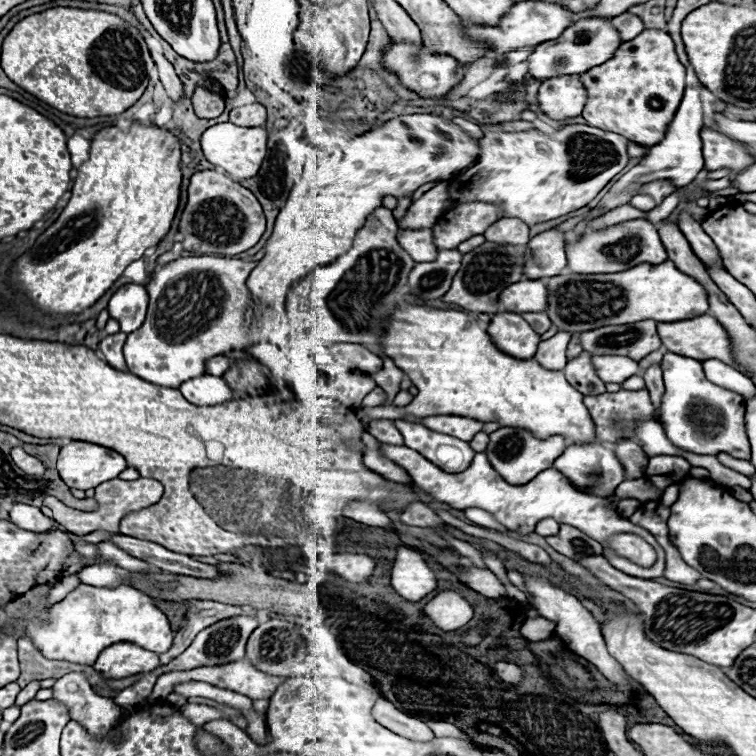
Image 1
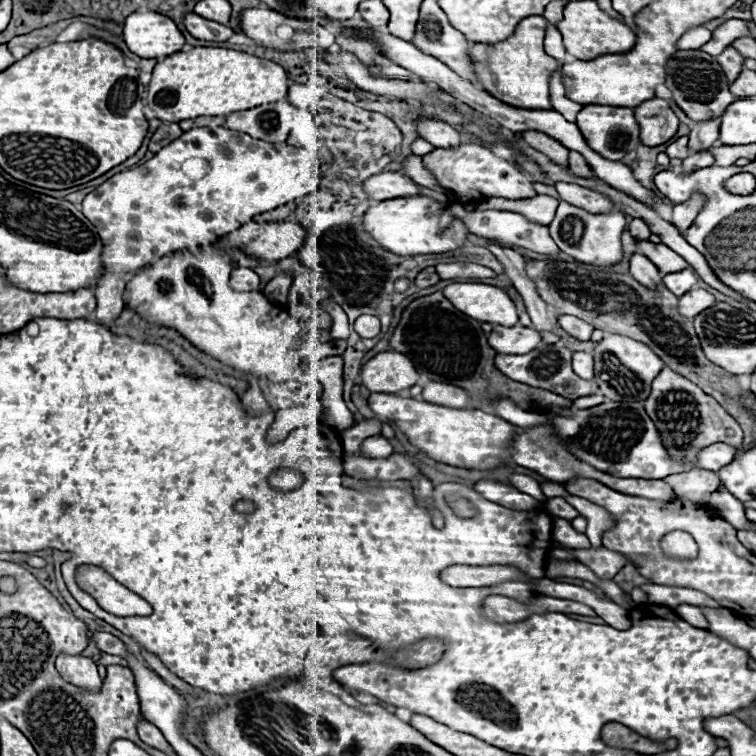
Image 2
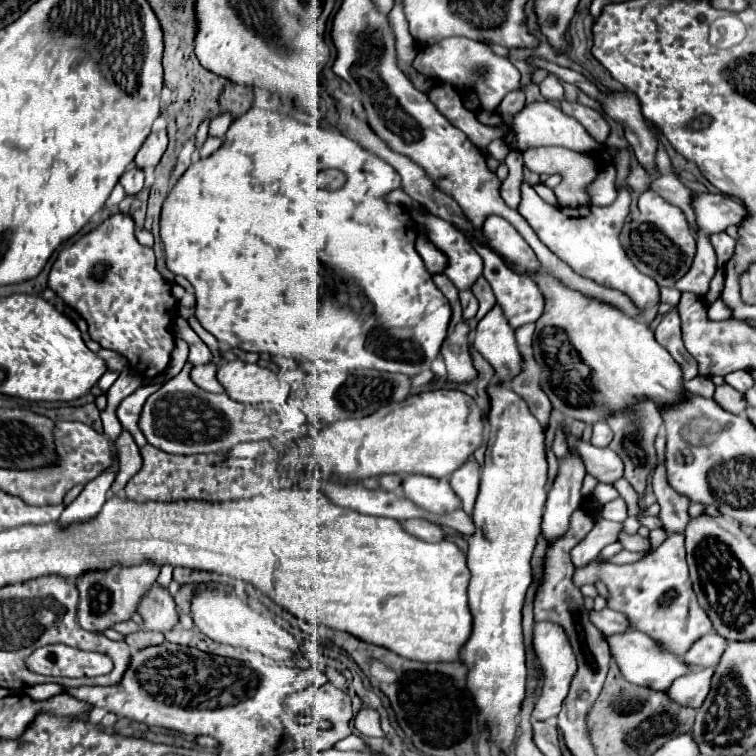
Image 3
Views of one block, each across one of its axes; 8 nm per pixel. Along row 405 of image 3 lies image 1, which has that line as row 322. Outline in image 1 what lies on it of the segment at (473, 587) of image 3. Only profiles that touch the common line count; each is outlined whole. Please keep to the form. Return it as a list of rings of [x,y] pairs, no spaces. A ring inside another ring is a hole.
[[[496,314],[488,326],[488,334],[504,354],[520,360],[530,360],[540,344],[540,334],[536,334],[520,314]]]

